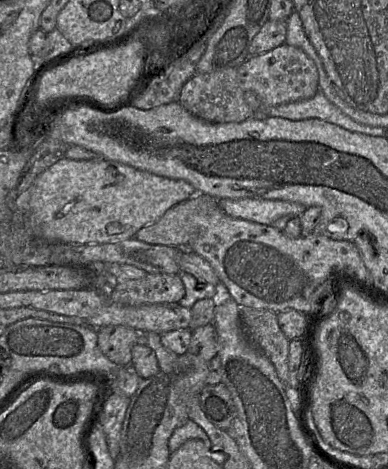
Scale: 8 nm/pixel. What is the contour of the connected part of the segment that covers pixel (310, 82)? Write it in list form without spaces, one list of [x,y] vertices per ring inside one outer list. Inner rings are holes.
[[[286,43],[260,55],[249,56],[238,66],[238,79],[245,91],[253,91],[261,98],[264,106],[310,99],[319,91],[314,61],[301,49]]]

